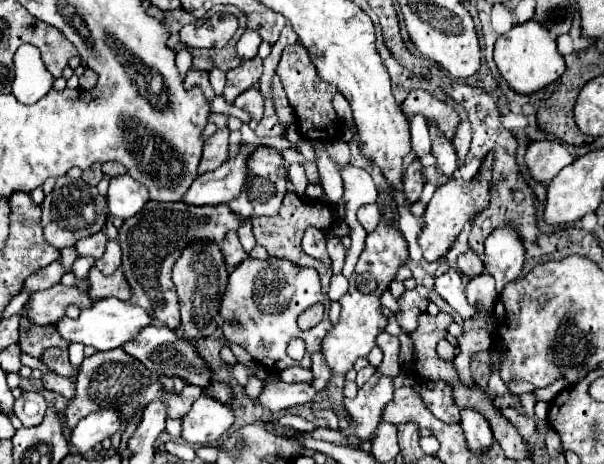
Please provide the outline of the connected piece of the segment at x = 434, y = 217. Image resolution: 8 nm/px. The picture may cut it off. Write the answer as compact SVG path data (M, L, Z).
M492 152L486 156L484 164L480 166L478 174L474 176L474 180L466 182L462 178L452 178L436 190L436 194L428 202L428 208L424 214L426 228L422 230L422 236L418 238L418 244L428 262L436 262L442 256L446 256L446 252L450 250L452 242L458 238L458 234L462 232L466 222L474 214L480 214L482 210L486 210L490 206L490 190L492 190Z

